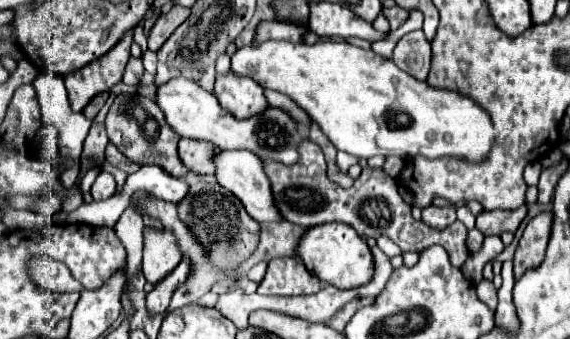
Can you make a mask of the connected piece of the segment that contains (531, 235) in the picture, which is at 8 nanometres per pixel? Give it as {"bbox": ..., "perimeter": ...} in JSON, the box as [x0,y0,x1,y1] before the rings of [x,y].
{"bbox":[514,212,554,278],"perimeter":[[[540,212],[528,222],[514,254],[514,278],[522,274],[522,270],[538,266],[550,240],[552,224],[554,224],[552,212]]]}

